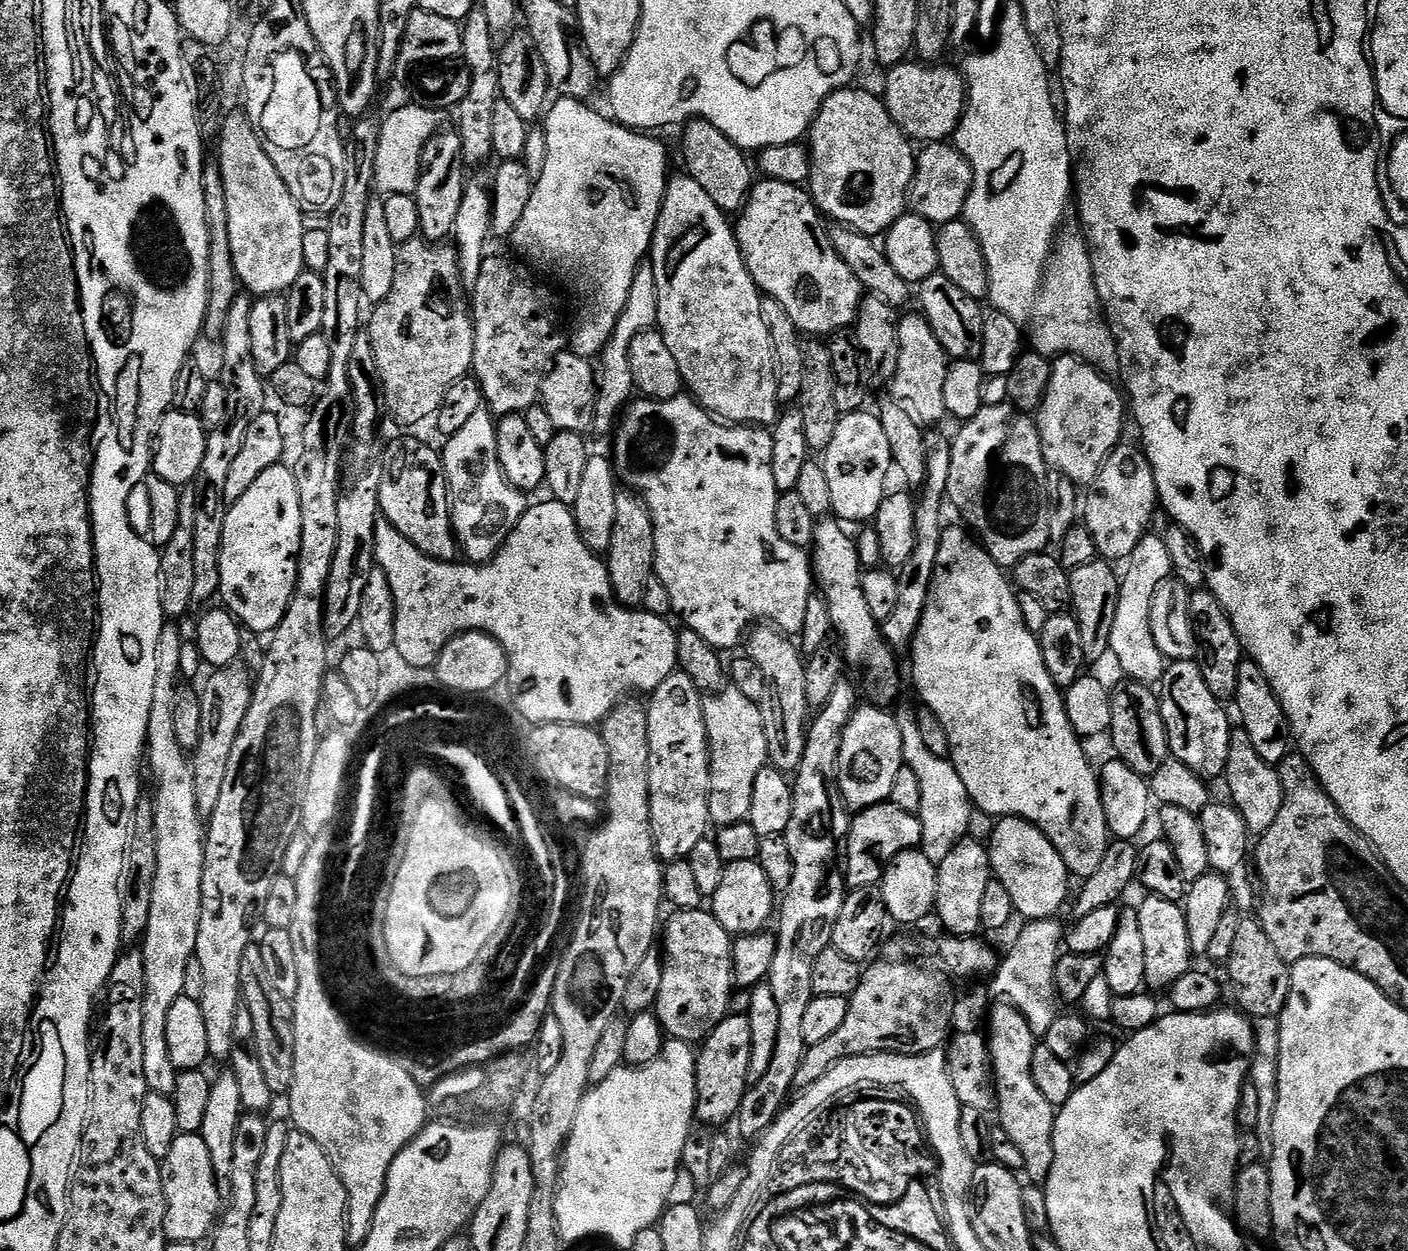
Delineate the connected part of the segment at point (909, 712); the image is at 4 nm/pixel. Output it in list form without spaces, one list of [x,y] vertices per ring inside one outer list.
[[[895,709],[894,715],[898,722],[898,730],[902,730],[902,754],[904,767],[914,770],[922,789],[922,806],[918,813],[922,822],[922,842],[919,851],[926,854],[926,858],[936,865],[940,865],[942,858],[958,846],[958,842],[969,835],[968,827],[972,824],[974,805],[962,778],[958,778],[958,770],[952,765],[948,756],[933,754],[925,746],[918,731],[917,709]]]

